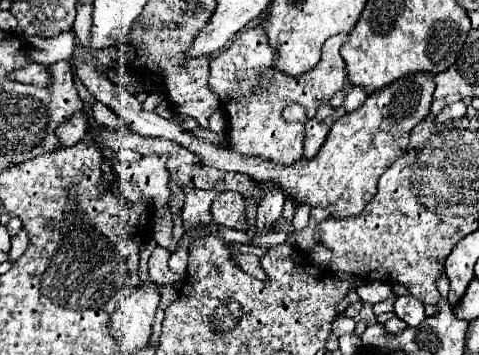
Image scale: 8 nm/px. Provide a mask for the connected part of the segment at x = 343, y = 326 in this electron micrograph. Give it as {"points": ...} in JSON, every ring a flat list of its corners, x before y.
{"points":[[339,314,339,318,333,322,333,334,335,336,343,336,343,334,351,334,355,330,355,322,353,318]]}

